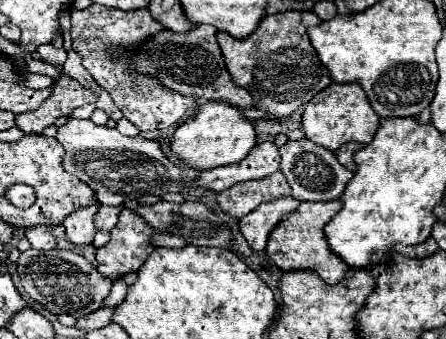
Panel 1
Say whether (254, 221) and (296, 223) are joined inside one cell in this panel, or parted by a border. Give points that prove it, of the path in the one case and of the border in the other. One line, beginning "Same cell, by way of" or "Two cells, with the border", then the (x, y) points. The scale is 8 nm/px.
Two cells, with the border (266, 250), (269, 236), (274, 232), (274, 229), (285, 218), (288, 218), (292, 213), (296, 213), (302, 201)

